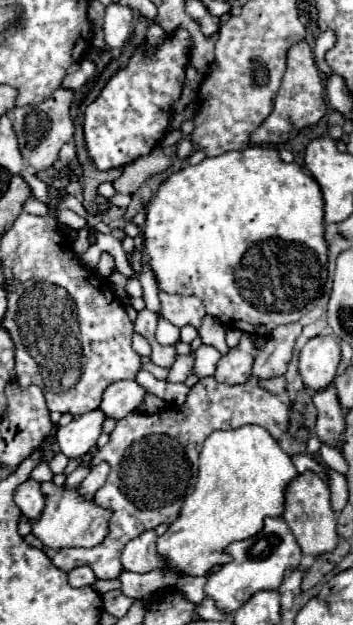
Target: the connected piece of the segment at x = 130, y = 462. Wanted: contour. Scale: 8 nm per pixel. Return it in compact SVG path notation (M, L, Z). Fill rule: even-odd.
M213 377L199 379L189 389L183 405L171 405L151 415L129 413L125 419L117 421L109 435L109 443L101 447L89 463L89 467L95 467L101 461L111 465L105 485L93 497L95 505L113 513L105 539L91 549L59 549L51 557L51 563L65 573L87 565L95 571L97 579L117 579L123 571L123 547L141 535L141 531L155 529L159 523L169 525L177 519L187 493L191 493L195 485L197 459L207 435L217 429L239 429L253 423L267 429L269 435L279 441L289 427L289 415L291 407L279 395L261 389L259 383L253 383L253 379L241 385L225 385L217 383Z

